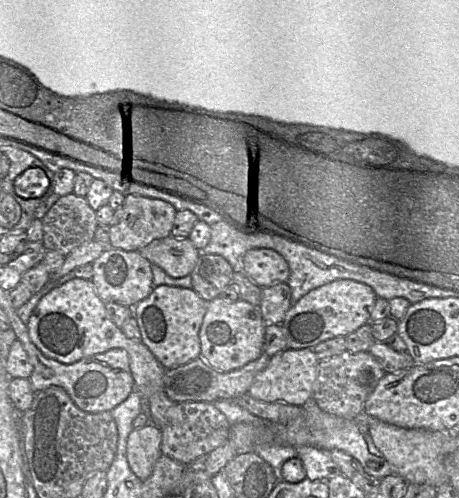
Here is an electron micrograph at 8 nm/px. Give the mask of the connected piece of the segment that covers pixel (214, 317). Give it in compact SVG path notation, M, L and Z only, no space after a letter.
M217 297L211 300L199 331L201 358L219 372L245 366L262 355L266 325L259 307L242 299L231 301Z

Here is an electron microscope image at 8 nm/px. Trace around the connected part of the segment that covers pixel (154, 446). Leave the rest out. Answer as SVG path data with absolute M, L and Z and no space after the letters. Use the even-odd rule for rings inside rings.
M153 423L135 428L128 436L127 460L133 473L142 481L152 473L161 452L162 433Z

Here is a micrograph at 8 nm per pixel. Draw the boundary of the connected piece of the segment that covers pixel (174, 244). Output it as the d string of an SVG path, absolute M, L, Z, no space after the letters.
M171 235L153 241L139 252L173 278L190 275L200 256L200 251L188 238Z

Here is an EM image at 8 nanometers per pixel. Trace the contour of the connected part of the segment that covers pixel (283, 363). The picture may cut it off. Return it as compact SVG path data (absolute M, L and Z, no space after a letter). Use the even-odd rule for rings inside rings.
M311 348L285 349L270 358L268 365L255 377L248 390L254 399L301 406L312 396L319 360Z

